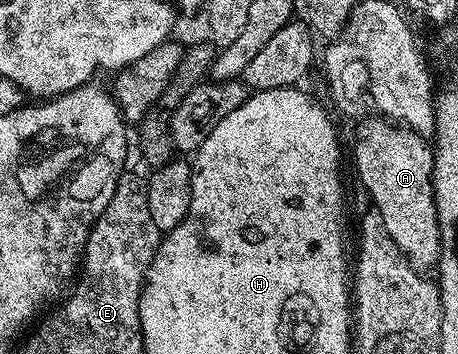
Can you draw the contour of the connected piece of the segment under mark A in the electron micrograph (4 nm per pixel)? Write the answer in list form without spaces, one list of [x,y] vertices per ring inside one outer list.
[[[364,118],[360,122],[364,123],[360,125],[359,132],[355,135],[355,171],[359,174],[359,183],[367,190],[367,195],[371,198],[370,206],[379,212],[389,237],[393,237],[401,253],[411,262],[411,266],[420,273],[430,272],[430,267],[432,270],[438,264],[441,245],[435,208],[435,190],[431,180],[435,164],[432,144],[424,136],[418,135],[416,131],[400,129],[388,122],[386,118],[371,118]]]

